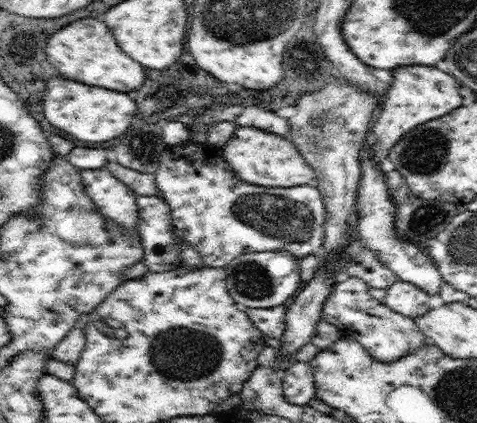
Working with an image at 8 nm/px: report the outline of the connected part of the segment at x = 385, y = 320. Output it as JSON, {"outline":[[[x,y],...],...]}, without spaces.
{"outline":[[[348,277],[340,283],[336,283],[332,293],[326,297],[323,306],[323,319],[330,322],[340,330],[341,338],[354,338],[376,359],[380,362],[396,361],[403,356],[412,354],[415,350],[422,348],[426,342],[426,335],[418,328],[413,318],[404,316],[399,312],[394,312],[389,306],[380,302],[369,292],[370,288],[366,282],[359,278]]]}

